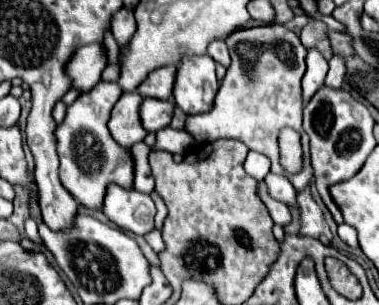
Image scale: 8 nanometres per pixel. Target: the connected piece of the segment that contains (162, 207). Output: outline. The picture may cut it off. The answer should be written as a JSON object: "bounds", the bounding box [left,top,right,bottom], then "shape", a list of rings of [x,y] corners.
{"bounds":[150,190,168,230],"shape":[[[155,190],[152,191],[150,196],[152,200],[154,201],[156,209],[157,209],[157,212],[154,218],[155,226],[156,226],[155,228],[158,230],[162,230],[164,220],[168,213],[166,205],[164,204],[162,198],[158,195],[158,193]]]}

